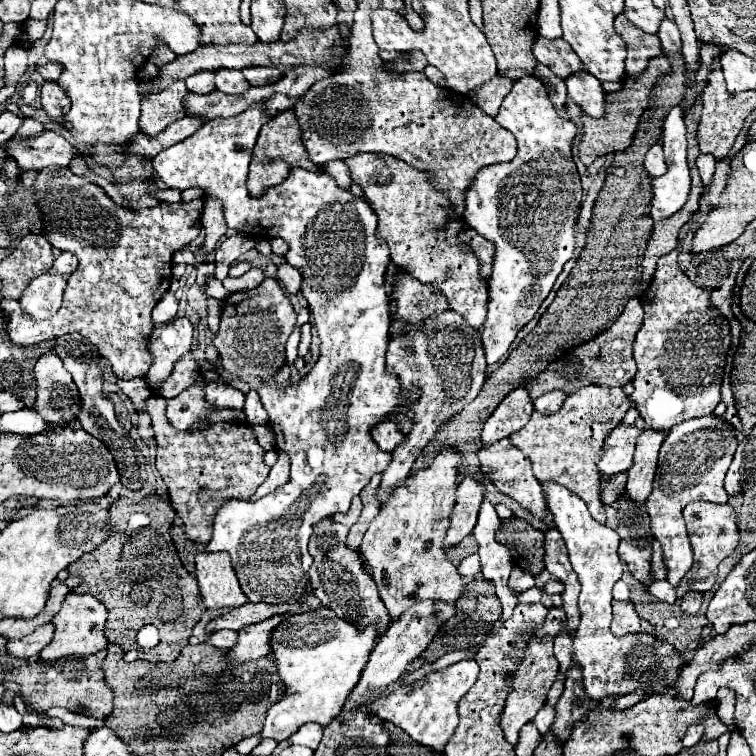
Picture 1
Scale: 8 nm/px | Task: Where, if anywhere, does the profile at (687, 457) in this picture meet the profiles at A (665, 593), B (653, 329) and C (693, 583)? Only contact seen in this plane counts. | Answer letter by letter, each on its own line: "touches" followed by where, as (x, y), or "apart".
A: touches (669, 583)
B: touches (689, 419)
C: touches (687, 532)

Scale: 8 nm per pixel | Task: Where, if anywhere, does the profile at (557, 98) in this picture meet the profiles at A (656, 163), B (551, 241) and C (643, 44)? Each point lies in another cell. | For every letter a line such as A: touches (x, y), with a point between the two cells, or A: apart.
A: apart
B: touches (548, 97)
C: apart

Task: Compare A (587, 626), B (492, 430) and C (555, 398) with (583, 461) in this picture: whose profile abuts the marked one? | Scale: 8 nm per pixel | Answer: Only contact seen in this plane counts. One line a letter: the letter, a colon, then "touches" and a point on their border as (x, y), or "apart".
A: touches (576, 496)
B: touches (523, 426)
C: touches (554, 411)

